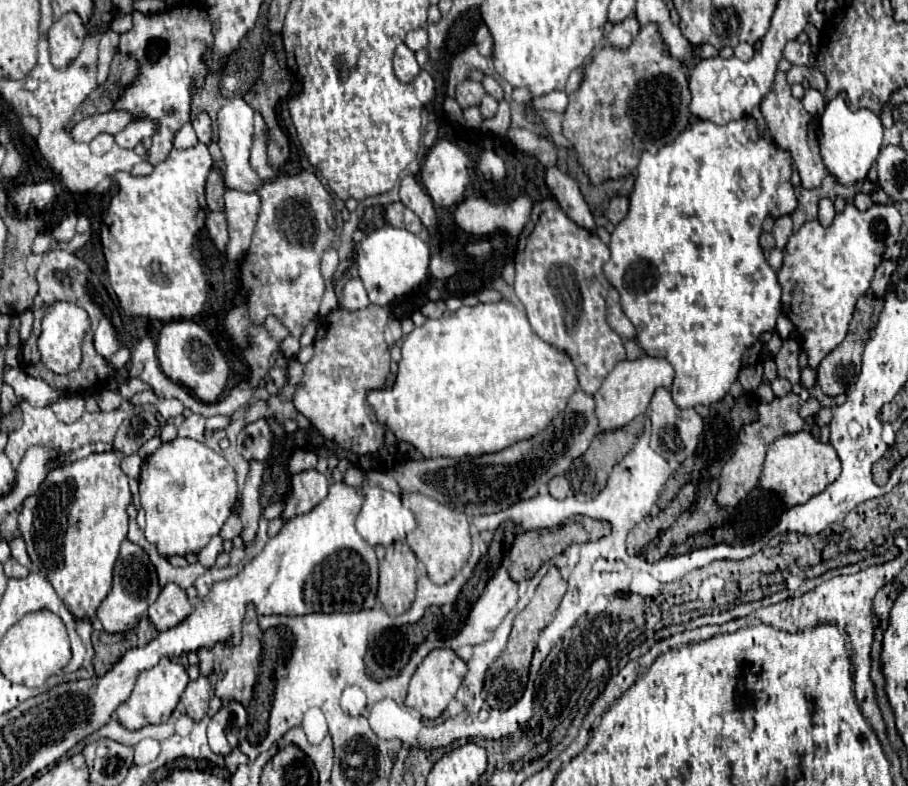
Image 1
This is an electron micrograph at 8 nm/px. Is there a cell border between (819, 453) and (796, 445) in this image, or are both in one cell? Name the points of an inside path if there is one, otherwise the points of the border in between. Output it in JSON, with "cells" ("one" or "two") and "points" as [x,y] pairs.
{"cells":"one","points":[[805,440]]}

